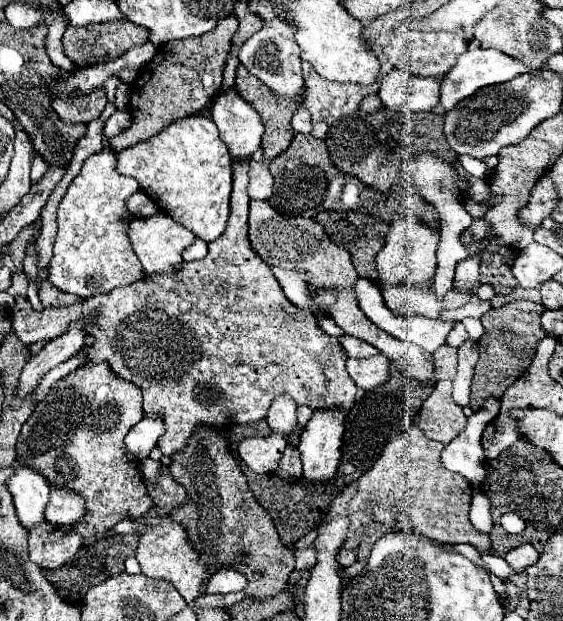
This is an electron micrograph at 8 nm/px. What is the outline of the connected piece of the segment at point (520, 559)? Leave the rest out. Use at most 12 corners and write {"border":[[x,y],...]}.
{"border":[[531,545],[511,549],[503,559],[511,569],[527,569],[539,553]]}

